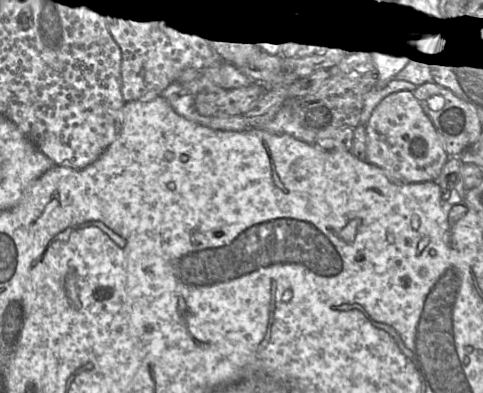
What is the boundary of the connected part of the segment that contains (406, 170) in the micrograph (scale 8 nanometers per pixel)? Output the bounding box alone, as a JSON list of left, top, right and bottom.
[367,90,449,183]

